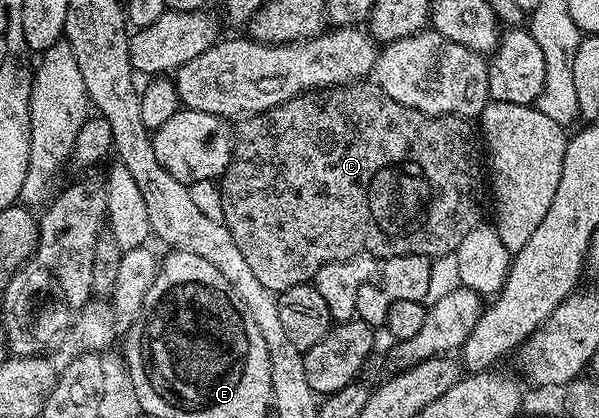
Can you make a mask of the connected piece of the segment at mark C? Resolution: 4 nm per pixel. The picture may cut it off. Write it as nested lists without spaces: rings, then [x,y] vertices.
[[[360,81],[344,83],[341,87],[321,87],[318,91],[305,91],[273,109],[261,112],[260,115],[246,116],[240,123],[243,124],[236,126],[233,131],[231,163],[217,183],[218,214],[229,233],[233,233],[233,241],[237,241],[237,249],[241,249],[251,272],[257,276],[257,281],[261,281],[261,285],[265,285],[265,289],[278,293],[293,285],[311,283],[325,265],[364,253],[373,255],[380,261],[398,255],[424,255],[426,259],[434,260],[441,255],[456,254],[458,246],[469,231],[481,223],[479,214],[483,211],[485,159],[481,154],[476,128],[460,116],[426,115],[417,109],[401,105],[401,101],[393,101],[393,97],[389,97],[389,93],[385,93],[385,89],[381,89],[378,83]]]

